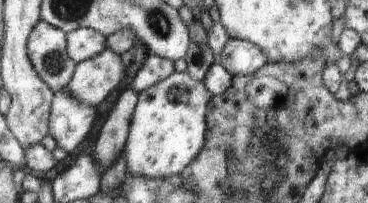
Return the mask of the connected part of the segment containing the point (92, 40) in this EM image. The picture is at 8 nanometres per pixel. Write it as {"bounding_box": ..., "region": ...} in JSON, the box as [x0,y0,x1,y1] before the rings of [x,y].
{"bounding_box":[67,27,106,66],"region":[[[80,27],[67,33],[67,53],[76,66],[79,62],[98,56],[106,48],[106,36],[91,28]]]}

